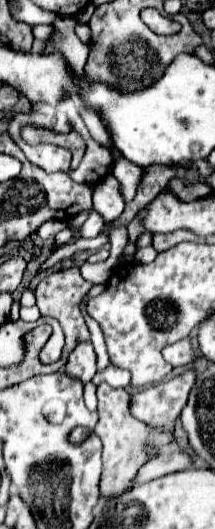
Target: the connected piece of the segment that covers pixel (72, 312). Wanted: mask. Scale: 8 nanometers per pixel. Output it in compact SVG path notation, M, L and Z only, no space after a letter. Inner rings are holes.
M74 266L74 268L68 268L68 270L60 270L52 273L50 276L43 279L35 289L36 306L40 308L40 314L42 316L52 316L60 322L62 330L64 330L64 336L66 336L66 344L64 344L64 350L62 350L62 356L56 364L50 364L50 366L40 366L40 374L46 374L46 372L58 372L66 366L66 360L70 356L70 352L80 344L80 342L88 342L90 340L90 330L88 326L84 324L84 318L78 310L78 302L82 300L82 296L88 292L88 282L80 276L80 270Z

